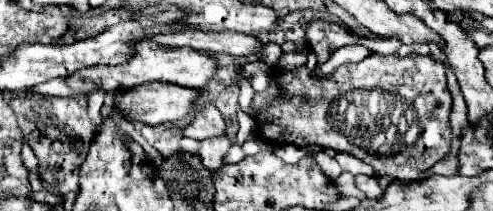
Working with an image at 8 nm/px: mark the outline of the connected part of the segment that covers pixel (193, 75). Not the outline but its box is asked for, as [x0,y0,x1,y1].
[69,40,219,92]

